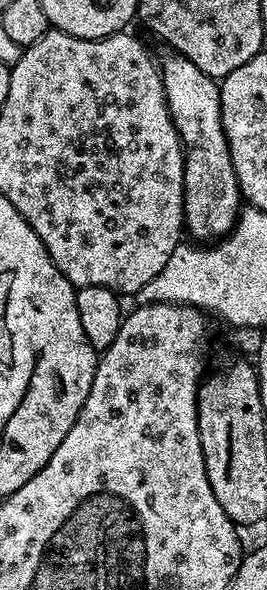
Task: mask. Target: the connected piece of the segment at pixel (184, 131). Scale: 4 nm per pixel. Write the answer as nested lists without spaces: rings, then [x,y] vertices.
[[[175,51],[160,57],[160,77],[164,81],[164,94],[168,109],[172,112],[172,122],[180,133],[180,143],[184,148],[184,216],[191,229],[208,229],[209,238],[223,239],[232,232],[236,218],[242,208],[240,185],[236,182],[236,172],[232,166],[232,156],[228,150],[228,140],[222,127],[220,114],[220,87],[217,78],[206,75],[199,67],[194,67],[190,59]]]

